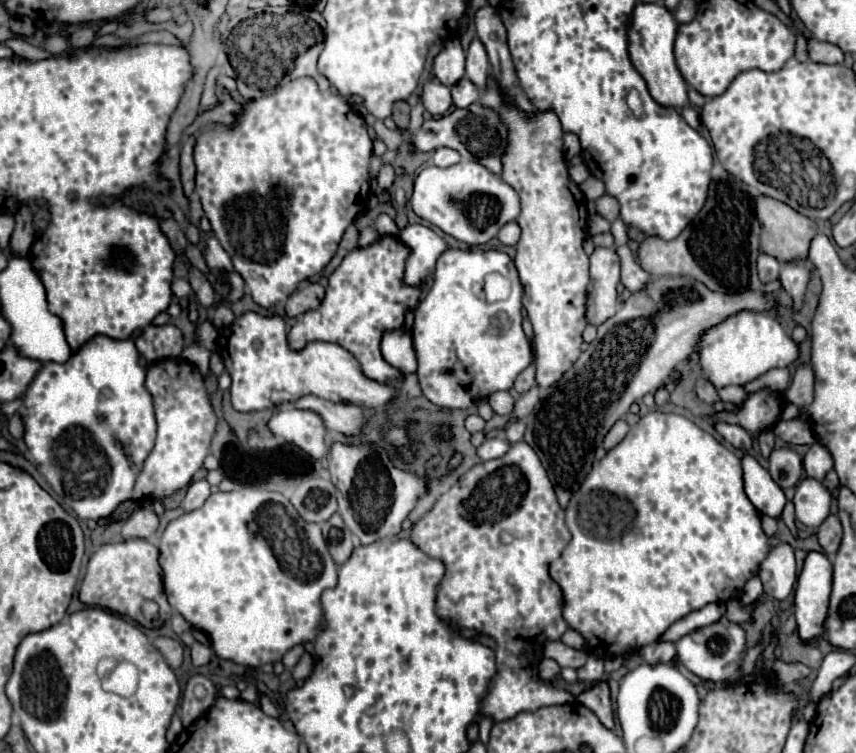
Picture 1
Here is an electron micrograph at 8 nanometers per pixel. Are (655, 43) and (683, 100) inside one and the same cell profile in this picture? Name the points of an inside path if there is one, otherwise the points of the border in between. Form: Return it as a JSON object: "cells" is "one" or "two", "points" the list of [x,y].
{"cells":"one","points":[[671,70]]}

